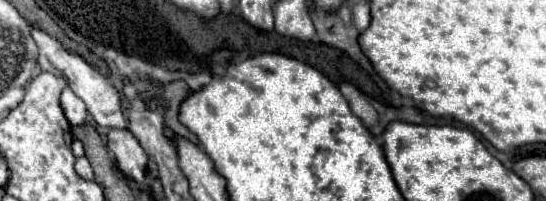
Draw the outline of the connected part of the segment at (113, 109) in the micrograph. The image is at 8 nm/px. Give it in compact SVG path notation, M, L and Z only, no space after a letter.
M33 30L31 36L35 38L37 46L39 46L39 66L41 70L45 72L51 72L51 74L59 74L67 80L69 88L85 102L89 114L93 116L93 120L99 124L99 126L107 126L107 128L125 128L127 122L125 122L125 116L123 116L123 108L121 108L121 94L117 92L115 86L111 86L107 82L107 78L103 74L99 74L95 68L91 68L79 54L73 54L73 52L67 52L59 40L51 38L47 32L43 30Z

